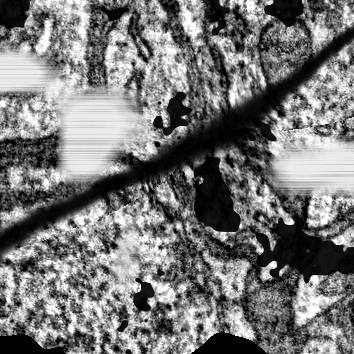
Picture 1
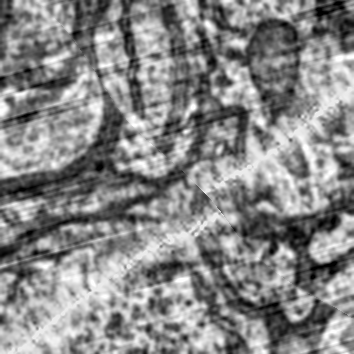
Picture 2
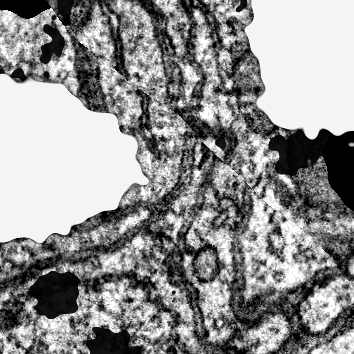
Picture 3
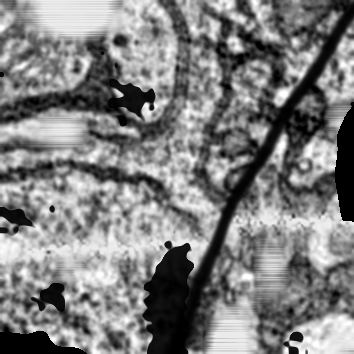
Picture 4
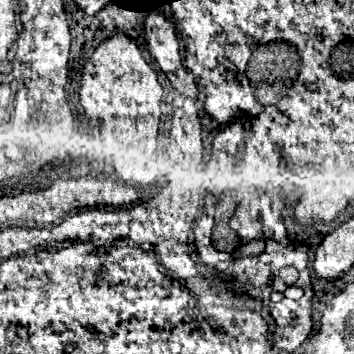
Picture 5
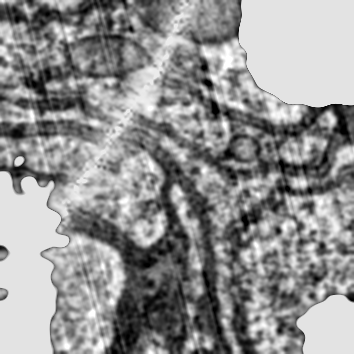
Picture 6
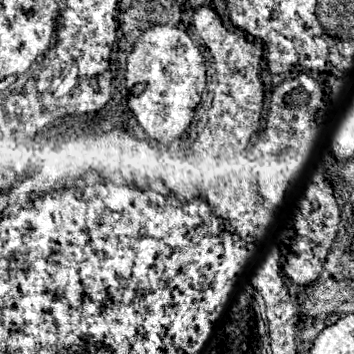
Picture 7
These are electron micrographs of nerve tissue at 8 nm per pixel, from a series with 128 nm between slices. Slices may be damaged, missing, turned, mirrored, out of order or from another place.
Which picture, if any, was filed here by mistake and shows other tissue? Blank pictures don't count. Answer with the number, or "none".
none

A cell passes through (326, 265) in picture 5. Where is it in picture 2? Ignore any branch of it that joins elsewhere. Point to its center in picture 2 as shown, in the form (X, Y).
(332, 242)

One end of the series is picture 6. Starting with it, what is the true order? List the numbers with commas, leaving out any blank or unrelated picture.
6, 3, 2, 1, 5, 4, 7

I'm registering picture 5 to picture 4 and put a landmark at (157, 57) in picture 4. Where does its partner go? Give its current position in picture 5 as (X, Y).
(137, 113)

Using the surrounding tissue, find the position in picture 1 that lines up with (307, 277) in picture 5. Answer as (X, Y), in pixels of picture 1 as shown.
(304, 206)

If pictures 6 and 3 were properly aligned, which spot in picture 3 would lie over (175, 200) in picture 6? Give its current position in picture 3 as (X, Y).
(134, 223)

